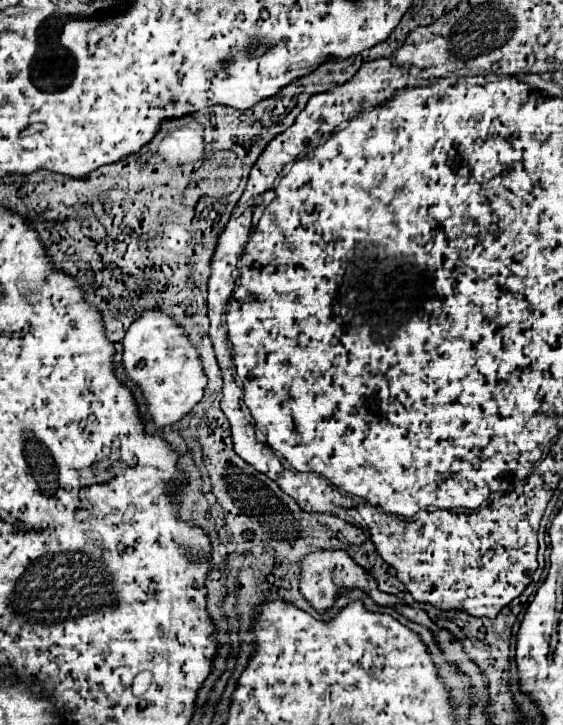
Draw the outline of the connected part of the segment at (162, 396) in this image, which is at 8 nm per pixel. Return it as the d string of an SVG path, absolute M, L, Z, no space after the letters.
M147 312L135 320L123 338L123 360L121 366L147 402L147 410L157 428L179 422L201 398L207 386L199 352L189 344L187 336L179 326L163 312Z

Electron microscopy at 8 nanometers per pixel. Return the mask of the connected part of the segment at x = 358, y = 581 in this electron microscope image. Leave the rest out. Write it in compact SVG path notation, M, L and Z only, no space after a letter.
M315 550L315 552L311 552L311 554L301 558L299 570L301 570L301 574L299 574L299 590L317 612L325 612L327 608L331 608L331 604L333 604L333 600L337 596L337 590L343 588L343 586L347 586L347 588L355 588L357 586L357 588L369 592L375 598L377 604L393 606L399 614L403 614L407 608L411 608L401 598L397 598L395 594L379 592L373 576L369 572L363 574L363 568L359 564L355 564L345 550Z

